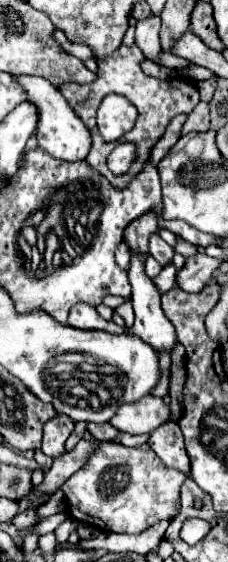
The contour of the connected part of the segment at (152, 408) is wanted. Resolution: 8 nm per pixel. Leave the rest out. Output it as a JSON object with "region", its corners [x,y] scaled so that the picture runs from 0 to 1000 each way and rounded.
{"region":[[[649,701],[596,715],[535,719],[491,740],[482,754],[526,769],[640,772],[711,758],[737,747],[737,740],[746,740],[746,730],[719,719],[719,712]]]}

